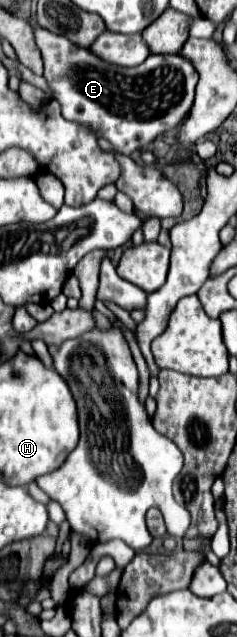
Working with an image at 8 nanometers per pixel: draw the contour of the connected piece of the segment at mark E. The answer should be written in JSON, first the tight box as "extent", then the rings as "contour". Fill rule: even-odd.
{"extent":[35,27,199,155],"contour":[[[41,27],[35,29],[35,39],[43,53],[45,79],[49,81],[55,99],[61,103],[63,117],[67,121],[75,121],[91,129],[97,139],[107,139],[113,145],[113,149],[121,155],[131,155],[133,151],[139,151],[141,147],[151,143],[155,137],[179,127],[193,107],[195,85],[199,75],[195,73],[195,67],[187,63],[181,55],[149,55],[141,65],[129,69],[109,65],[99,57],[91,55],[87,49],[79,49],[65,37],[53,35]]]}

